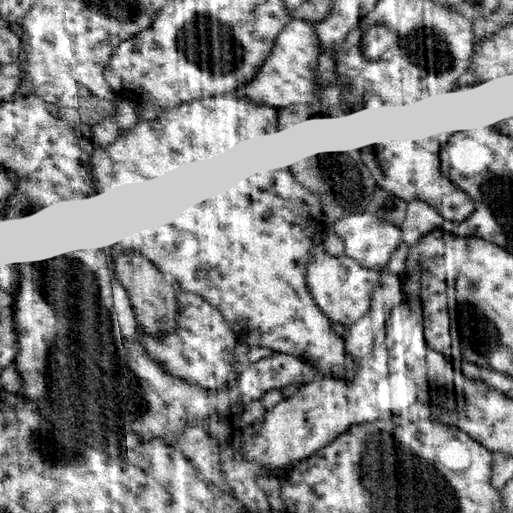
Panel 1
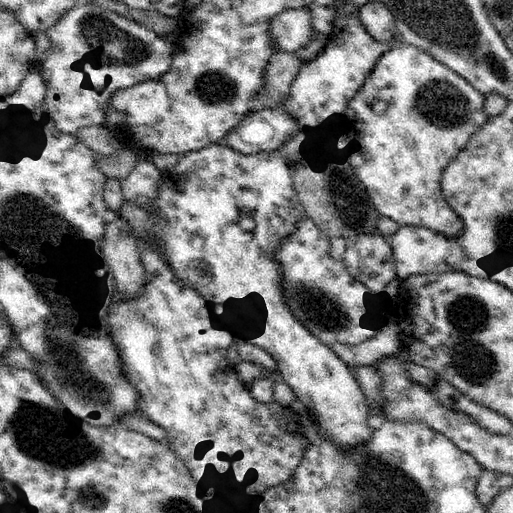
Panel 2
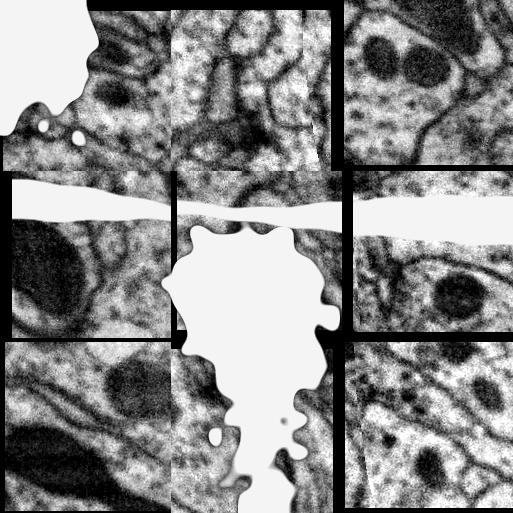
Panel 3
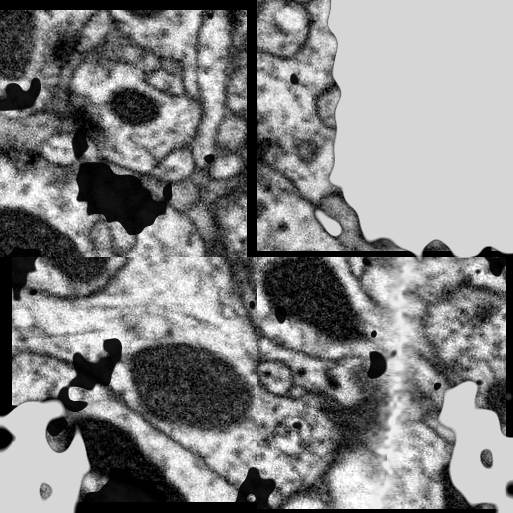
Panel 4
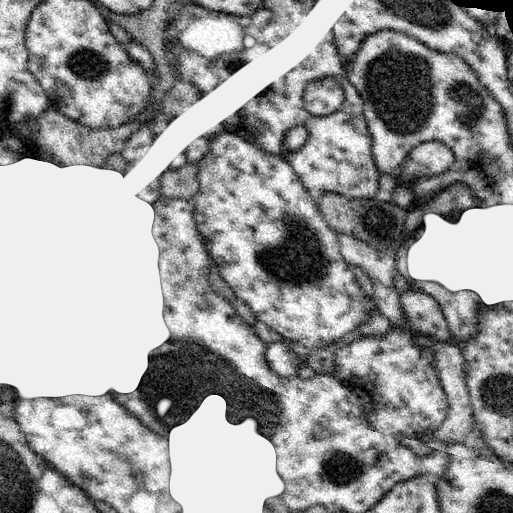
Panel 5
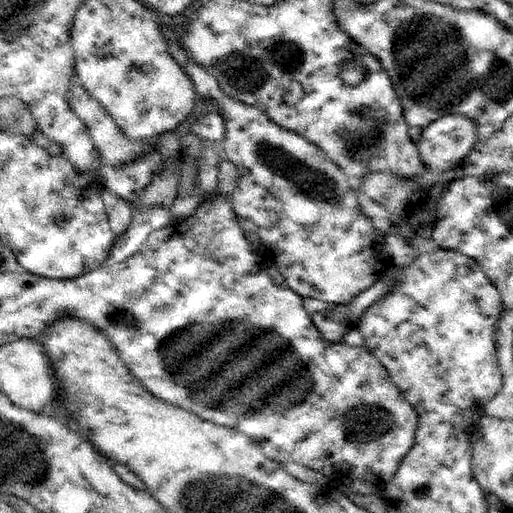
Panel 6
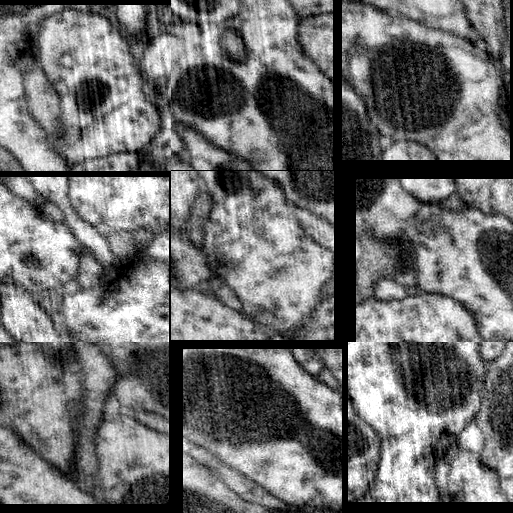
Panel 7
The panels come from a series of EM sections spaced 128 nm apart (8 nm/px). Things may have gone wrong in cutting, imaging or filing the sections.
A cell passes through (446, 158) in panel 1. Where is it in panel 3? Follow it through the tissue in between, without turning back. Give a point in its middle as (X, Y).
(461, 175)

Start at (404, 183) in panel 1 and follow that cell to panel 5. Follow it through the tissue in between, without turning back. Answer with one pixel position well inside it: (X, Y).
(414, 97)

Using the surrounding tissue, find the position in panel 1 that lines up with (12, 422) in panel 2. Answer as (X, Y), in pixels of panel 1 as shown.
(27, 440)

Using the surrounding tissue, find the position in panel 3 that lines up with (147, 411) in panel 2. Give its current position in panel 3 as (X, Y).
(134, 419)

